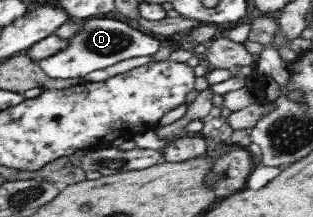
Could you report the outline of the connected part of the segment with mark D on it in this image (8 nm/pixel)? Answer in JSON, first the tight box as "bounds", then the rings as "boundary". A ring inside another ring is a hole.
{"bounds":[39,16,164,79],"boundary":[[[95,16],[85,19],[80,28],[77,28],[77,32],[67,39],[65,48],[49,58],[40,60],[39,66],[47,76],[54,79],[81,79],[93,70],[113,66],[113,64],[127,60],[127,58],[151,56],[159,52],[163,44],[164,42],[159,39],[143,34],[140,30],[135,30],[126,22],[106,16]]]}

